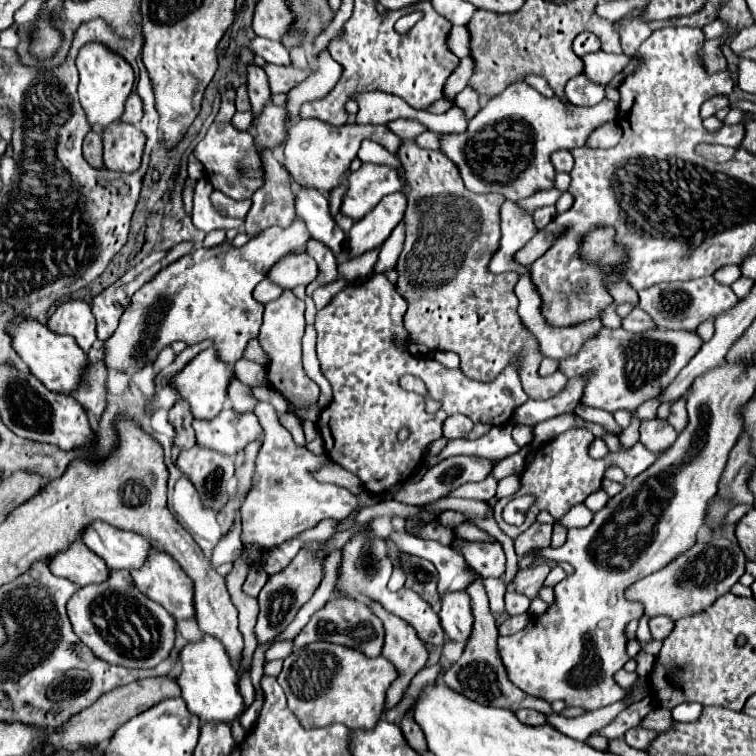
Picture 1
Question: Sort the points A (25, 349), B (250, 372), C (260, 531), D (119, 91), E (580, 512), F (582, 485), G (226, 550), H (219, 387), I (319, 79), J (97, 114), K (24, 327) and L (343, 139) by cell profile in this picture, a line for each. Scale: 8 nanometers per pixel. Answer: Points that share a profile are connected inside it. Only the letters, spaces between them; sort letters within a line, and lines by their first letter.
A K
B
C
D J
E
F
G
H
I
L

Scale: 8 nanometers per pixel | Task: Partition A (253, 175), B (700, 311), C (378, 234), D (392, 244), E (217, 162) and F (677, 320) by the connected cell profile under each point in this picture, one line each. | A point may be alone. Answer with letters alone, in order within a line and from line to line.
A E
B F
C
D

